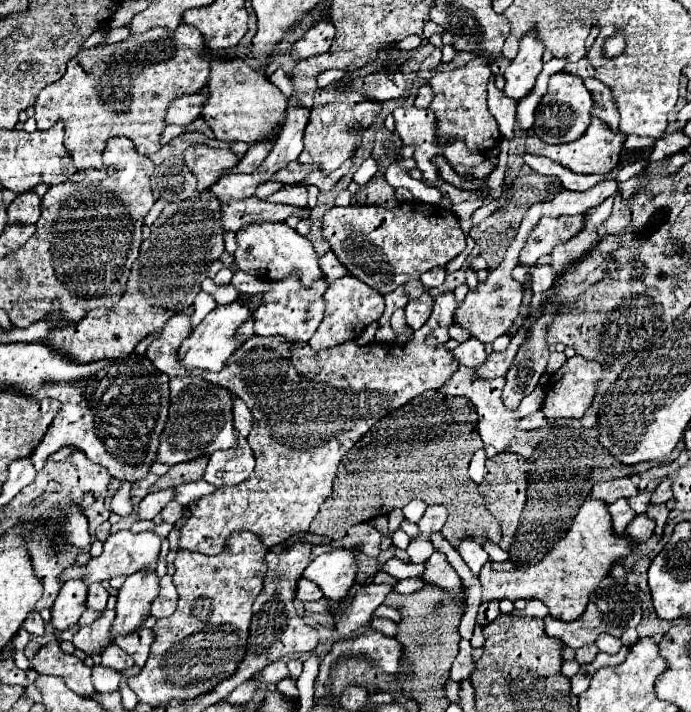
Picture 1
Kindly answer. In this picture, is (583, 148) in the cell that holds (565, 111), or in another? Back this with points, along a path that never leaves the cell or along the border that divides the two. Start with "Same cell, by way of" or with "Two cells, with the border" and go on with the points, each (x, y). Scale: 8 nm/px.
Two cells, with the border (533, 127), (535, 134), (543, 142), (550, 145), (566, 144), (574, 142), (585, 134), (592, 116)

